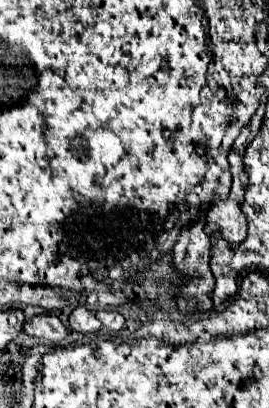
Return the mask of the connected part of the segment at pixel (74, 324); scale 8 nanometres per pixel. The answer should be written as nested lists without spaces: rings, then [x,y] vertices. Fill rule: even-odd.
[[[75,308],[69,316],[69,328],[81,334],[93,334],[101,328],[101,322],[95,318],[95,314],[87,308]]]

